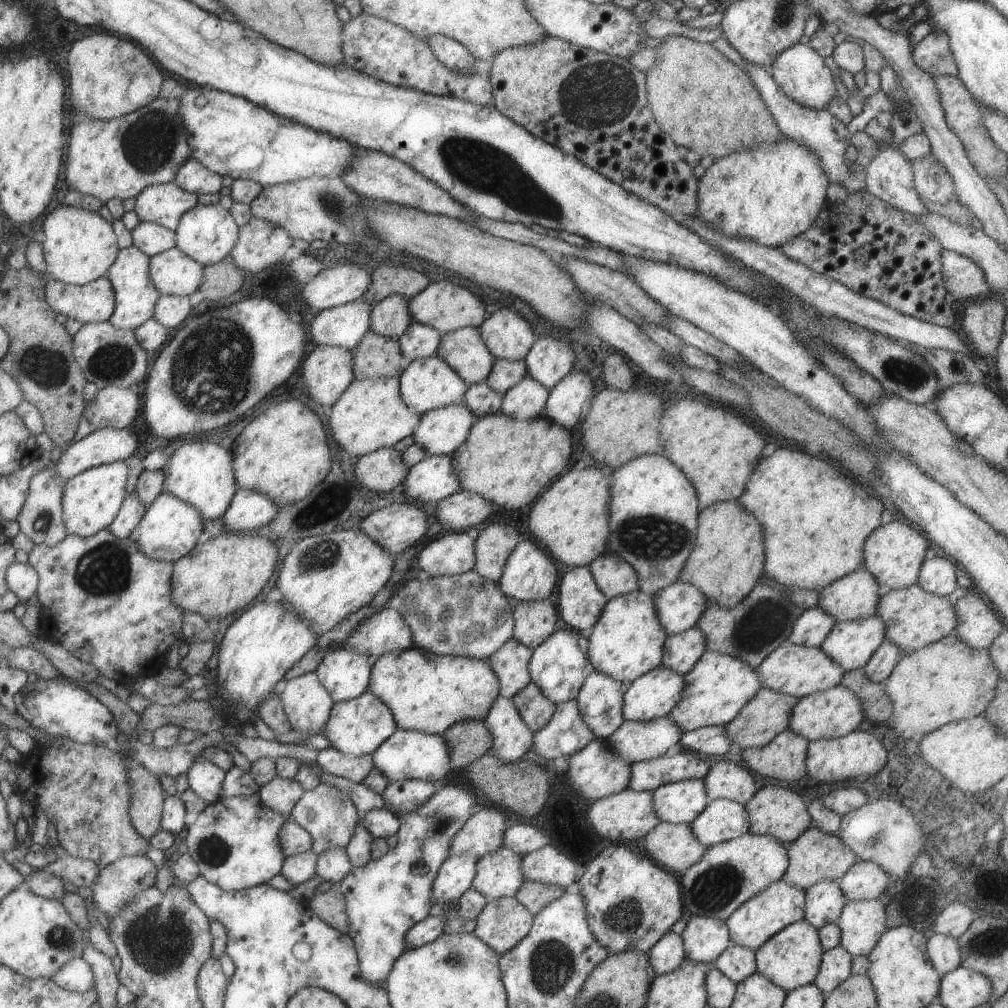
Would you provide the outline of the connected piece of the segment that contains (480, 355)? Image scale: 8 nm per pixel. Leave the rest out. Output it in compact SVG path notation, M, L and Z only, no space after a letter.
M464 327L440 336L435 352L467 386L485 381L495 358L481 339L479 328Z

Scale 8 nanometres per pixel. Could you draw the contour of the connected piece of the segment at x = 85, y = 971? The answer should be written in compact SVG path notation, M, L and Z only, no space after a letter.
M71 958L65 962L51 980L59 988L72 992L86 992L94 986L94 977L89 966L81 958Z

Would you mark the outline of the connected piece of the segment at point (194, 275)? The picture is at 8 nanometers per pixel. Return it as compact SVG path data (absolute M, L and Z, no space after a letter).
M171 248L149 257L149 278L159 295L188 296L203 282L204 266Z

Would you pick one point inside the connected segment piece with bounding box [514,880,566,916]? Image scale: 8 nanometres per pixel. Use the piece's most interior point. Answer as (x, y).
(532, 896)

